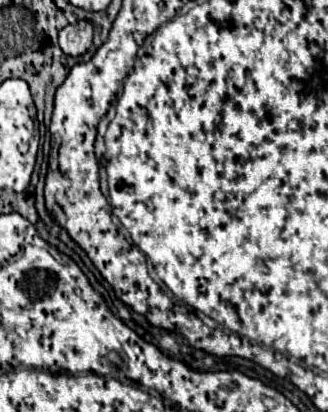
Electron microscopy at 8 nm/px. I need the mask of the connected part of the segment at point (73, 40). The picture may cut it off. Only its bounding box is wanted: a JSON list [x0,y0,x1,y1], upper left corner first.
[58,20,92,56]

